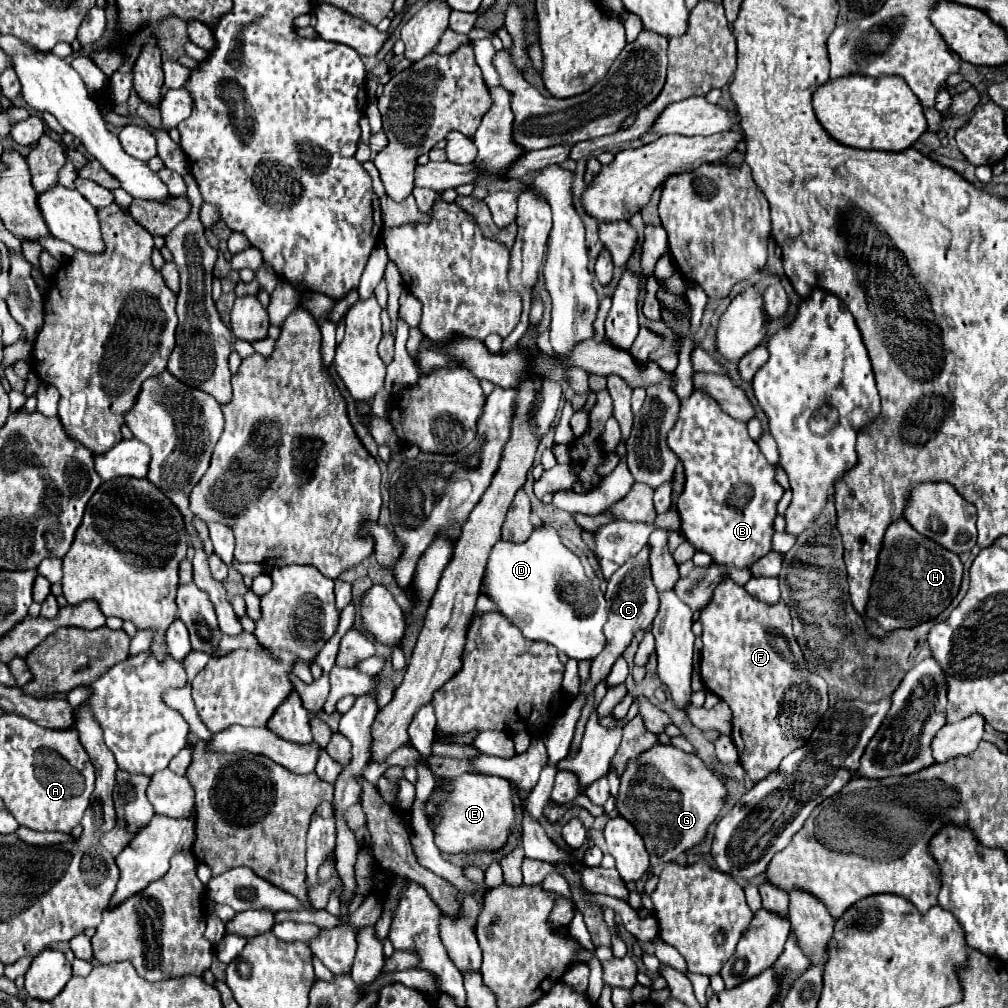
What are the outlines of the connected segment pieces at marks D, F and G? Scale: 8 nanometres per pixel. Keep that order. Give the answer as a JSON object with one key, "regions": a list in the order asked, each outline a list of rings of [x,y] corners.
{"regions":[[[[542,523],[534,527],[532,535],[524,543],[512,543],[508,539],[498,539],[492,547],[486,573],[484,573],[484,587],[488,597],[496,605],[496,609],[512,621],[528,641],[548,641],[560,653],[580,661],[580,659],[594,659],[602,647],[606,645],[606,637],[602,633],[606,621],[606,601],[604,593],[598,585],[594,585],[580,563],[580,557],[572,553],[564,543],[560,533],[550,525]]],[[[734,581],[720,583],[712,595],[712,601],[700,611],[702,617],[702,659],[700,673],[708,691],[716,693],[722,701],[726,701],[732,709],[732,741],[738,749],[740,765],[750,777],[752,783],[762,781],[768,773],[780,767],[780,761],[800,749],[804,741],[816,729],[820,717],[828,709],[828,689],[826,681],[818,675],[812,675],[806,667],[804,655],[792,635],[792,617],[786,603],[766,605],[750,597],[744,587]]],[[[660,743],[640,753],[636,761],[628,761],[628,769],[620,777],[616,811],[642,835],[650,863],[660,865],[674,861],[680,853],[702,841],[710,823],[720,813],[724,799],[726,789],[722,781],[716,779],[702,759]]]]}

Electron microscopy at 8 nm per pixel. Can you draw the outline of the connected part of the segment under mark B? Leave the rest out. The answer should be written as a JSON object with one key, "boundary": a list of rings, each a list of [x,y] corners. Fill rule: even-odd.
{"boundary":[[[694,391],[688,399],[680,401],[676,427],[668,433],[668,445],[680,457],[686,469],[686,485],[678,499],[680,529],[690,545],[706,551],[718,565],[734,565],[738,569],[752,567],[760,557],[772,551],[776,505],[784,495],[782,485],[774,479],[774,469],[760,453],[754,439],[746,431],[746,423],[728,417],[718,403],[704,391]]]}

